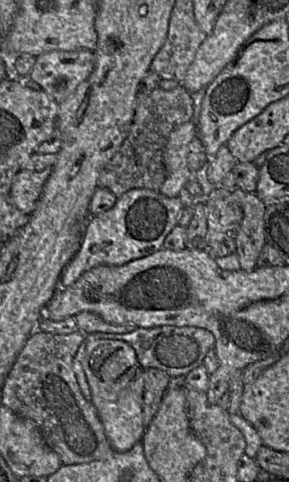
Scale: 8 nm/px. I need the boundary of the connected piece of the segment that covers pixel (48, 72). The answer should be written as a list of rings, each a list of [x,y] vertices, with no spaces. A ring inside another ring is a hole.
[[[53,50],[37,56],[31,72],[26,77],[61,103],[88,78],[95,62],[96,56],[92,50]]]

